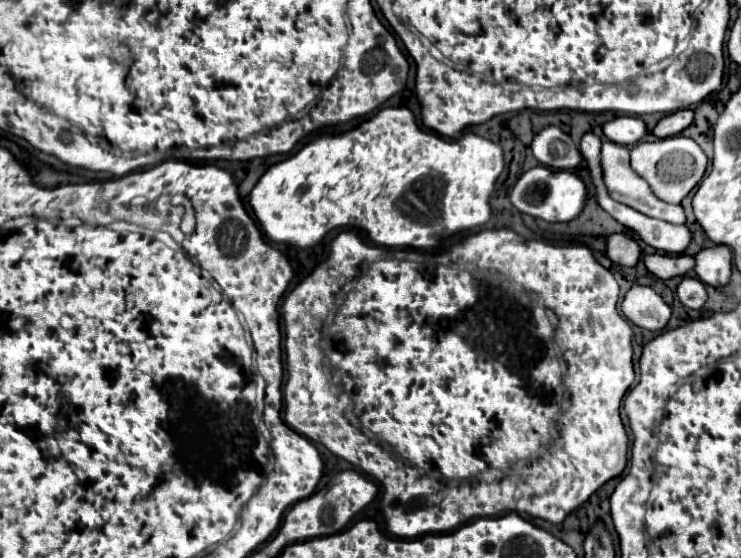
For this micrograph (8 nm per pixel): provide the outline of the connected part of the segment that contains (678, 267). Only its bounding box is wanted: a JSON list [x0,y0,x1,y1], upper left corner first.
[644,255,694,279]

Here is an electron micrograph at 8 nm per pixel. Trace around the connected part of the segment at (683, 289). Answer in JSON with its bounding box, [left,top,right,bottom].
[676,277,708,309]

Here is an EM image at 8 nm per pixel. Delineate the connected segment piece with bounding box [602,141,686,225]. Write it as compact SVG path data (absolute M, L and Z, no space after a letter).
M606 141L602 145L602 169L604 169L604 179L606 179L606 187L612 195L614 201L618 203L624 203L648 217L656 217L656 219L662 219L662 221L668 221L668 223L674 223L674 225L686 225L686 213L682 209L682 205L668 205L664 201L660 201L650 185L640 177L640 175L634 175L634 169L630 167L630 151L628 147L622 147L618 143L612 143L612 141Z

